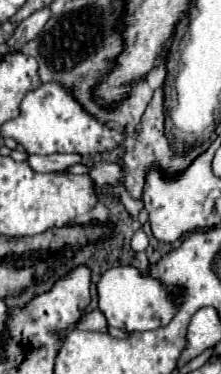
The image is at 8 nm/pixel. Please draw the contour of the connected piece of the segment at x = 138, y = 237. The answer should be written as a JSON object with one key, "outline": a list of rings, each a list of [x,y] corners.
{"outline":[[[139,229],[134,233],[131,240],[131,248],[135,252],[144,251],[148,247],[148,244],[149,244],[148,237],[142,229]]]}

